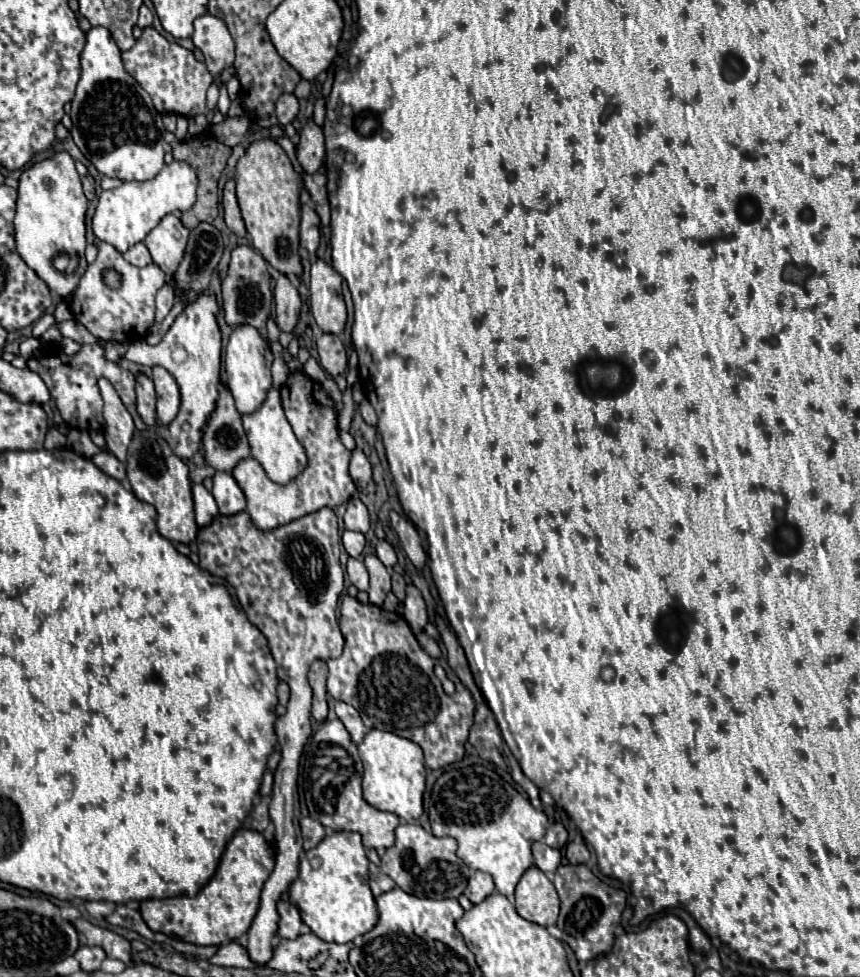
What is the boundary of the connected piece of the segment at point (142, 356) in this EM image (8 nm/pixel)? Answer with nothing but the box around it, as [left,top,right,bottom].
[125,295,221,457]

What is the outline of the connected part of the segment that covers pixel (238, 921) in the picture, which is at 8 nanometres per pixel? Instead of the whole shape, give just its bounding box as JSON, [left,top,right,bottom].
[141,829,275,945]

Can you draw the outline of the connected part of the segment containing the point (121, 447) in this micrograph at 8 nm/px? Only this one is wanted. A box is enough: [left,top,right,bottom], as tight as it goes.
[99,377,135,463]

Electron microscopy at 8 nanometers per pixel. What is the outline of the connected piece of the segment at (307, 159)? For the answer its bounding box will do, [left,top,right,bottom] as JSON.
[297,117,325,173]

